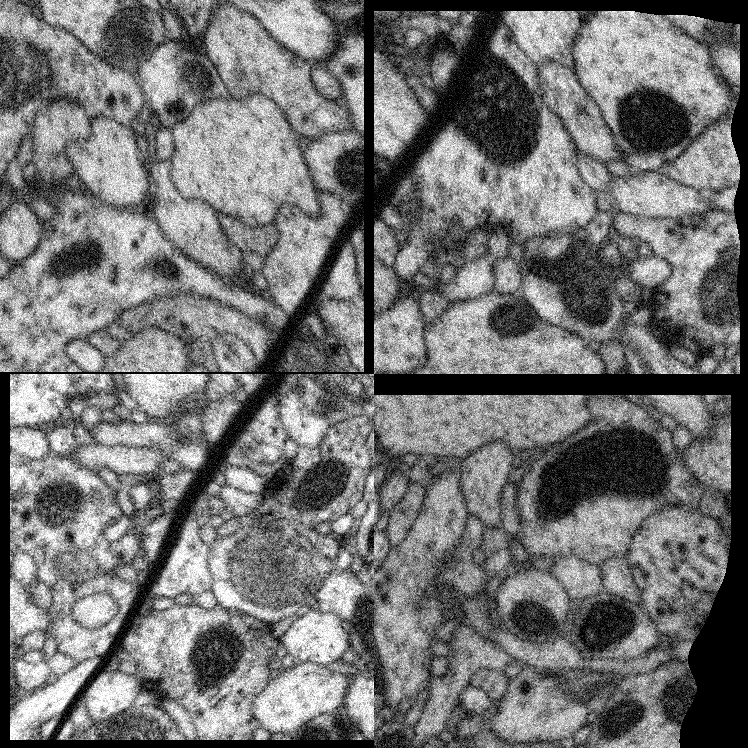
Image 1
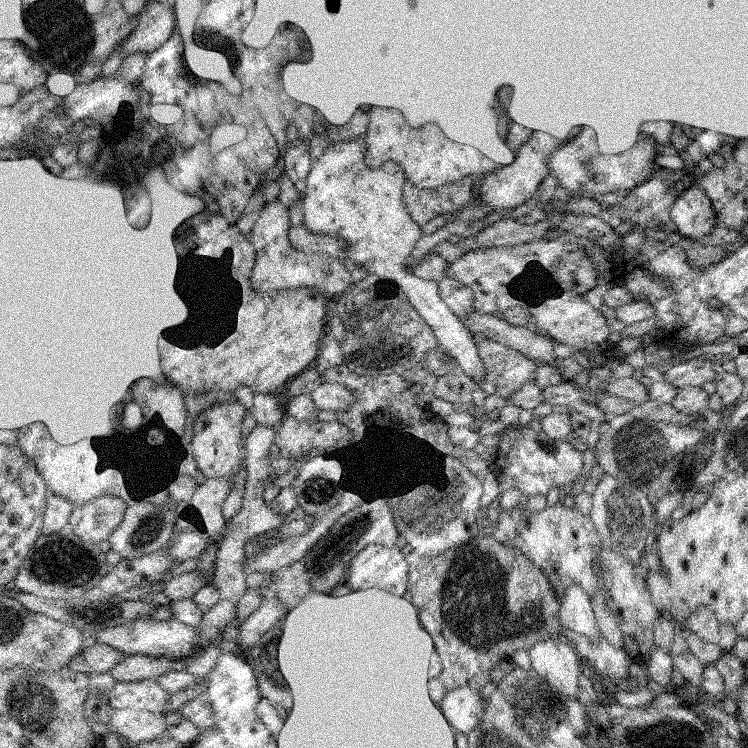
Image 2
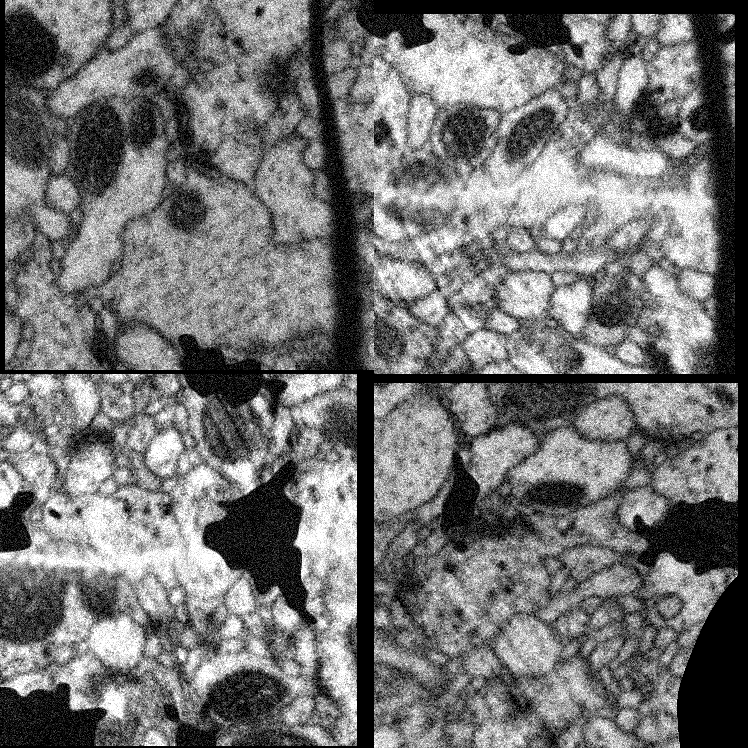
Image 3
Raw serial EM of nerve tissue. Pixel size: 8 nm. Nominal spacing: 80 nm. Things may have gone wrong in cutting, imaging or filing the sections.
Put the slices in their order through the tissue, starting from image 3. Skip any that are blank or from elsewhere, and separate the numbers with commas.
3, 2, 1

